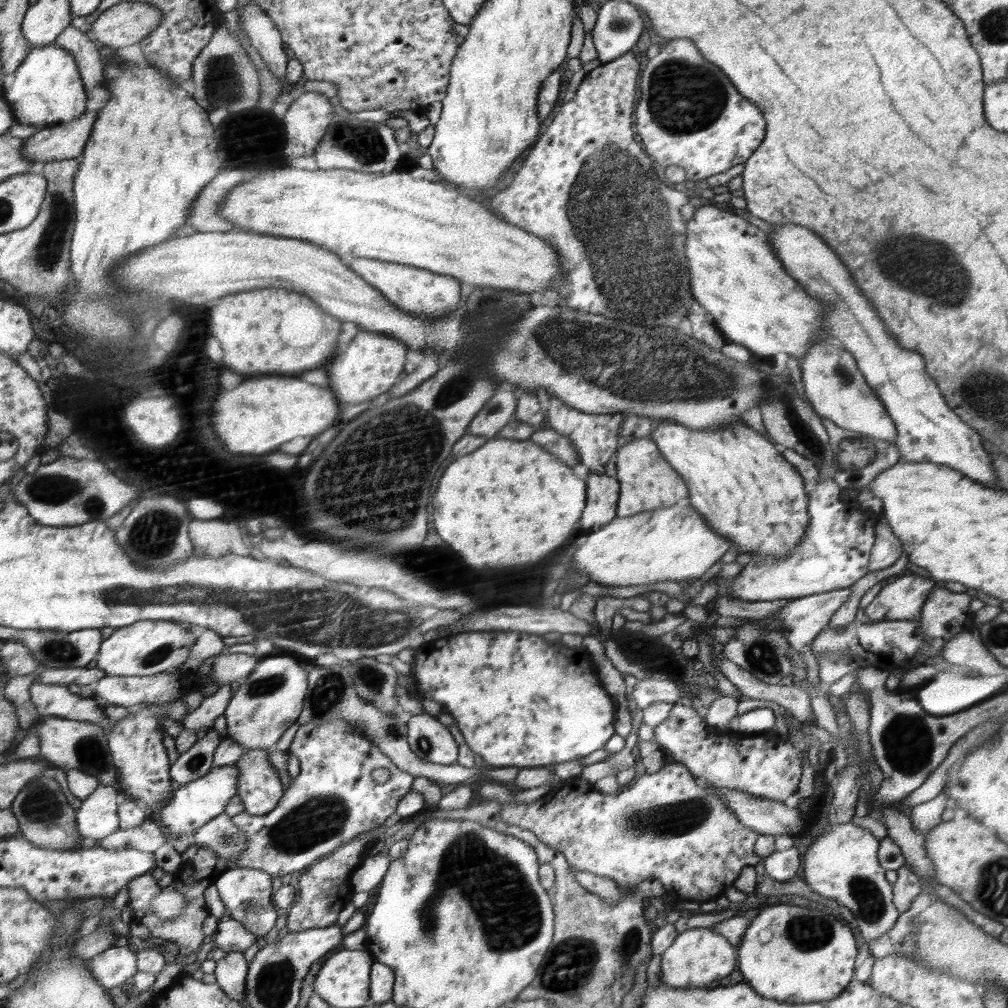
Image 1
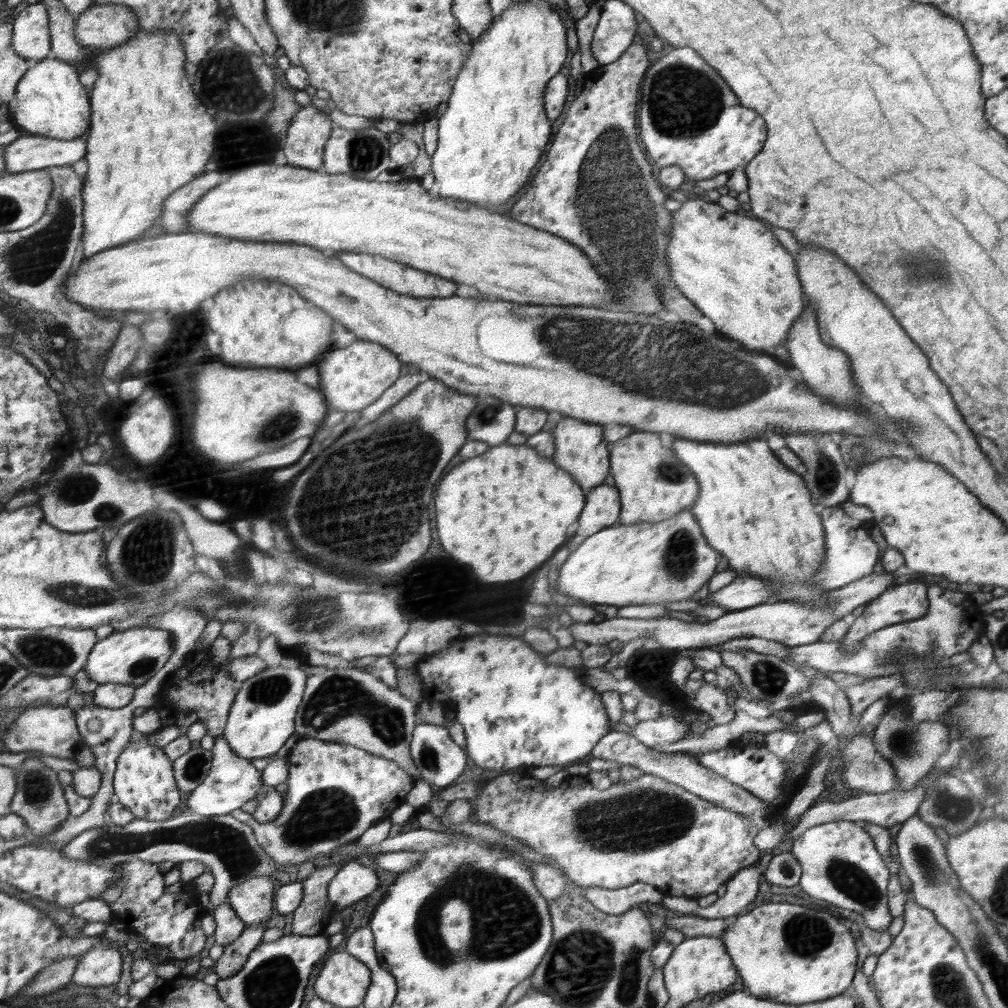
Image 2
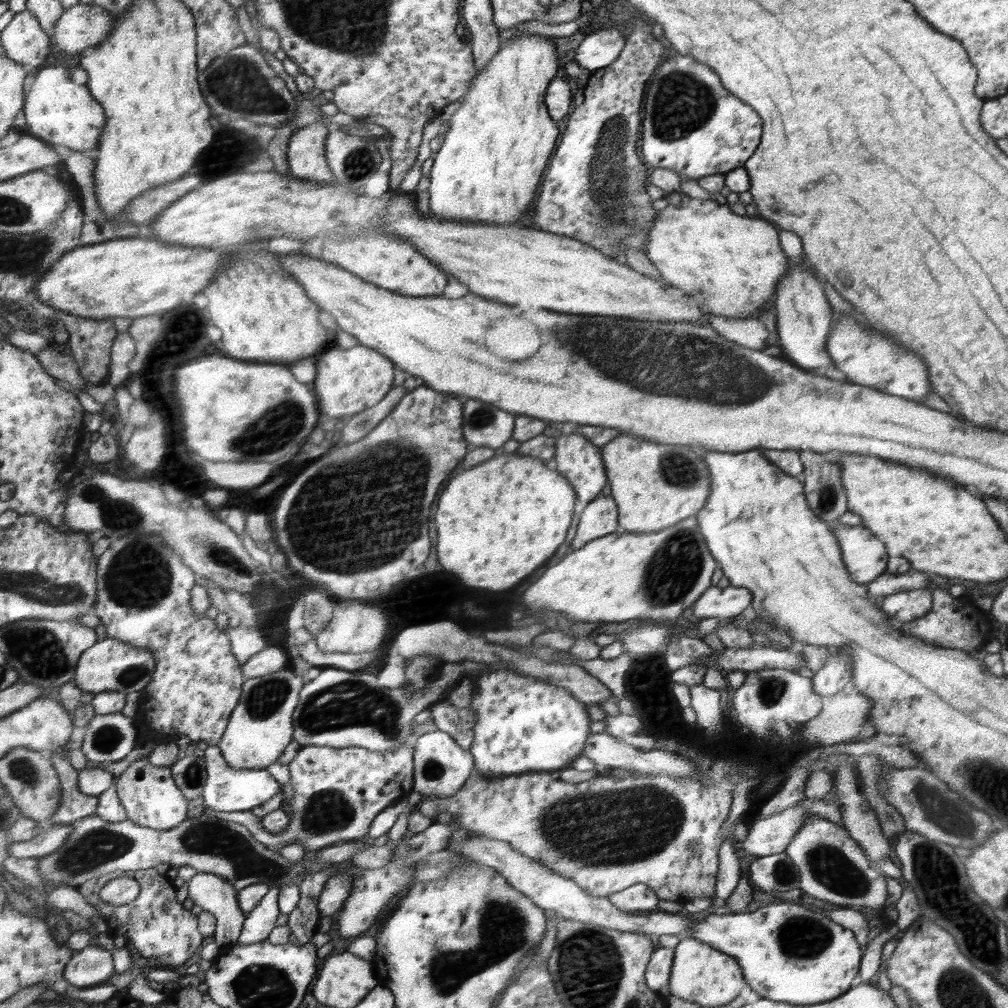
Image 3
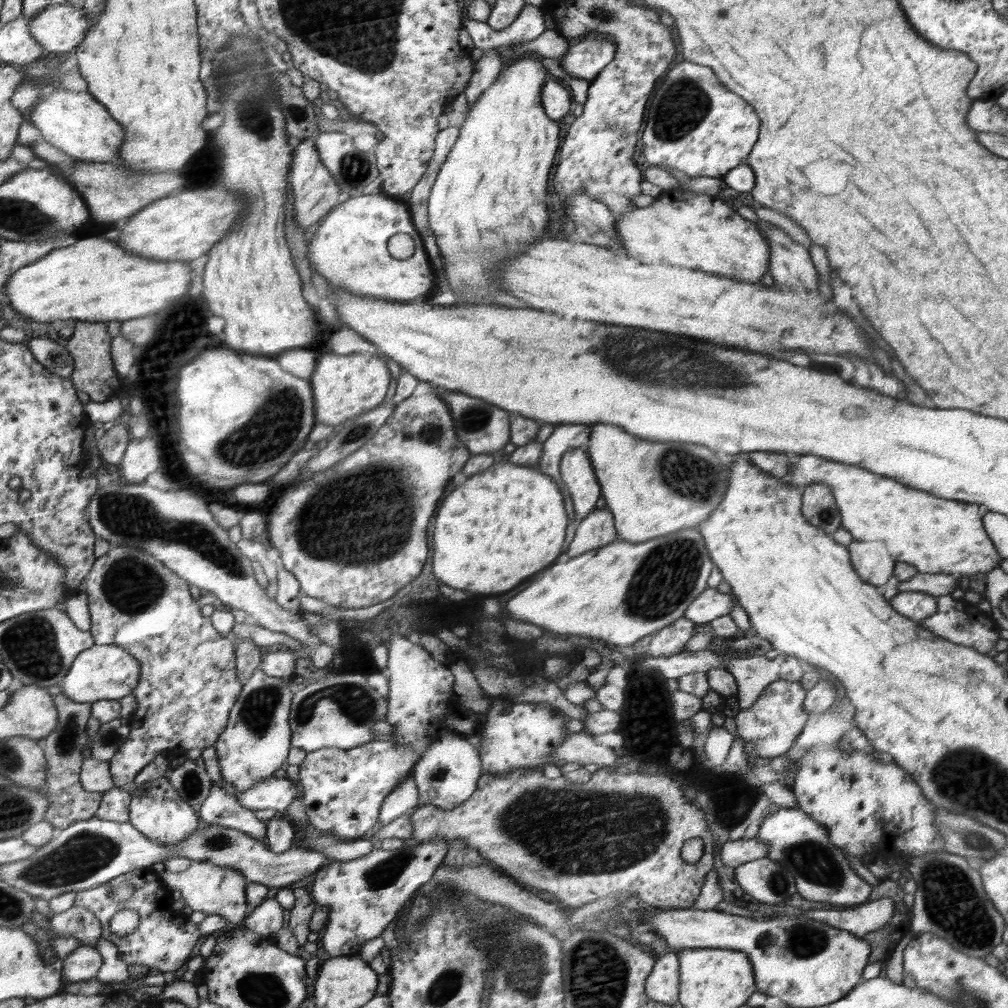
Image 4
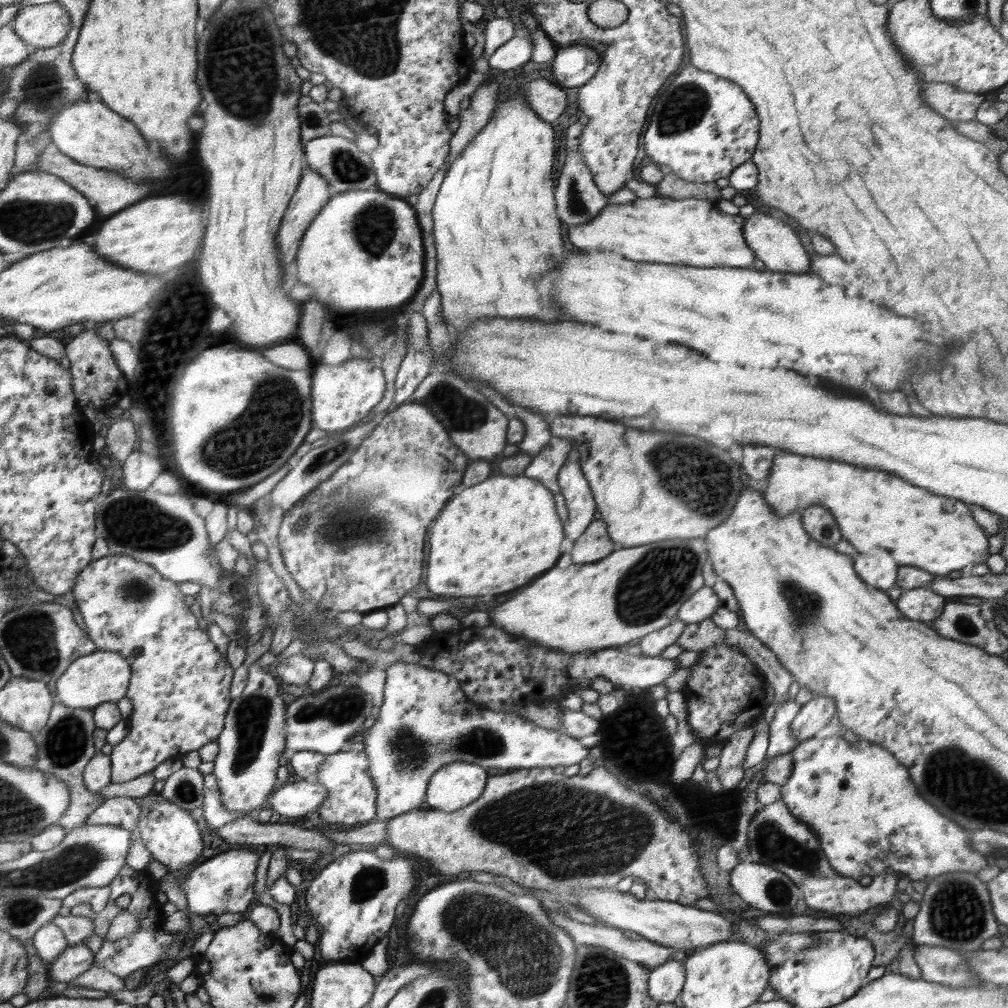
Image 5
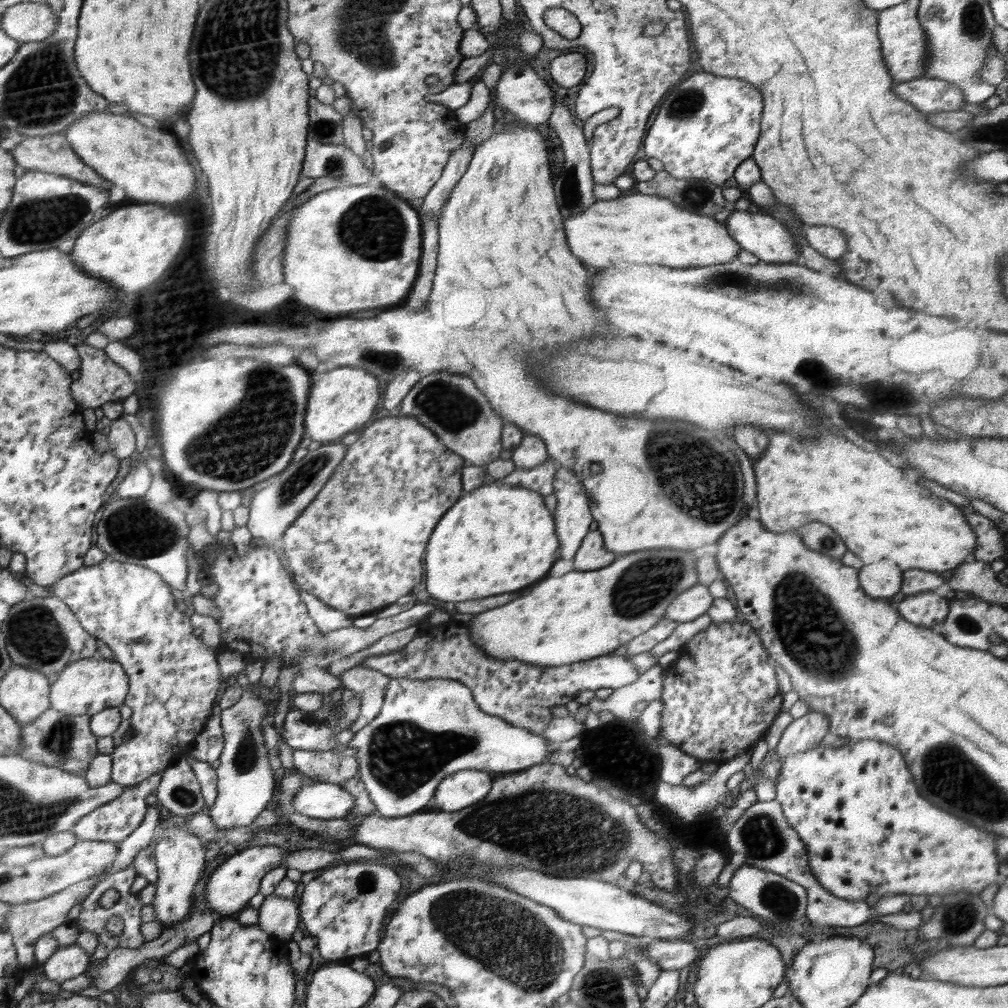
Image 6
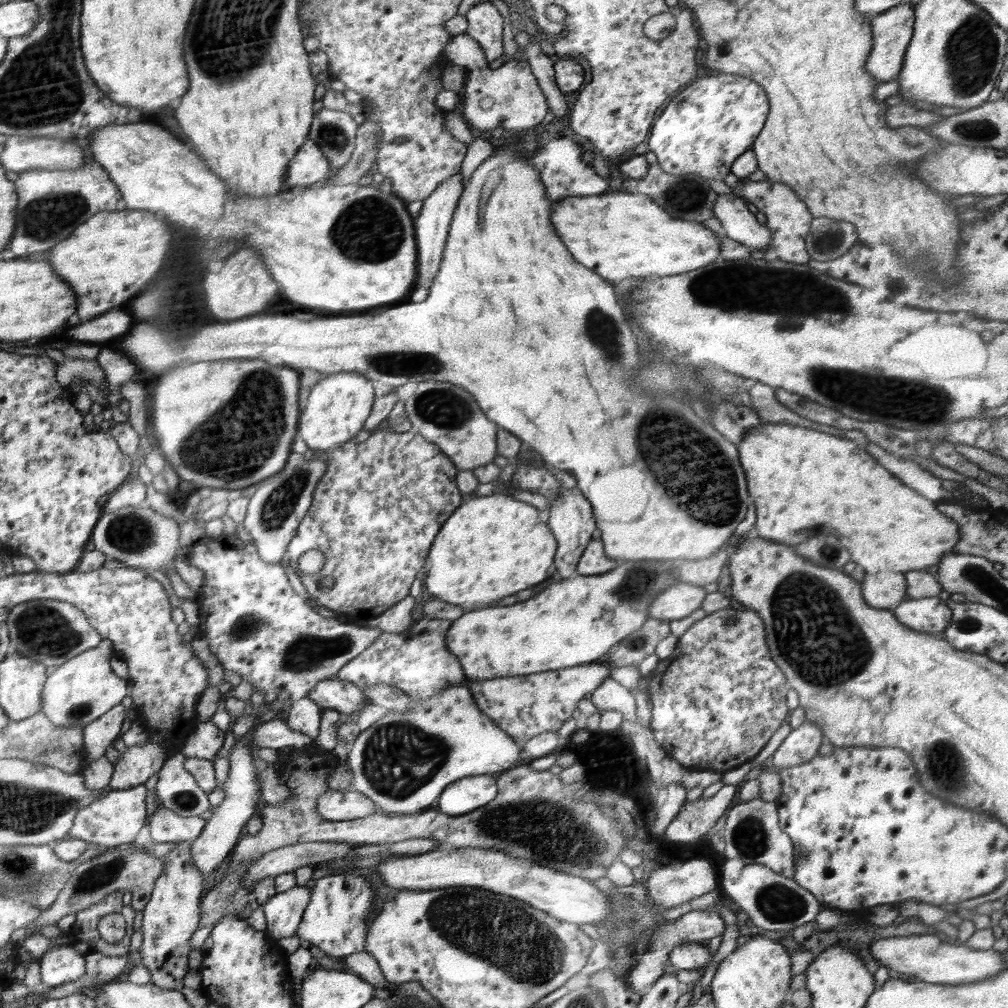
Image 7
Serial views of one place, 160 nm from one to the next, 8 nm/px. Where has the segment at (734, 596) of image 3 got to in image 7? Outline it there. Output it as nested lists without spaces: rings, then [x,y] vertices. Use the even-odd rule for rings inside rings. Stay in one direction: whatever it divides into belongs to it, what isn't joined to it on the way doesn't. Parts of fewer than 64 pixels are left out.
[[[674,583],[656,596],[648,607],[650,618],[671,621],[684,618],[701,608],[708,594],[704,587],[690,583]]]

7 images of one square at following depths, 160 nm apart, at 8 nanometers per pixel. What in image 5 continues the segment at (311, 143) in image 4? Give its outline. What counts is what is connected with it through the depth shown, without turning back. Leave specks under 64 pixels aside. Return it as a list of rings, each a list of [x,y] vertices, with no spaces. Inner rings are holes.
[[[311,168],[304,171],[302,180],[291,198],[278,231],[279,254],[284,269],[295,262],[300,242],[318,211],[330,200],[328,181]]]

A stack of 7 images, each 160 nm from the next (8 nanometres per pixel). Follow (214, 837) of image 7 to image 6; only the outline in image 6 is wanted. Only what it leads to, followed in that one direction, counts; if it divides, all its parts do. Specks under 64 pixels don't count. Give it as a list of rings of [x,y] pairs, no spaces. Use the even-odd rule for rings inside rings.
[[[249,686],[230,709],[219,711],[224,736],[224,747],[220,754],[220,764],[216,768],[218,796],[215,804],[208,809],[212,822],[219,830],[229,830],[239,826],[249,826],[252,820],[268,806],[274,796],[276,778],[268,764],[268,750],[262,738],[262,720],[268,714],[266,702],[252,694],[254,686]]]

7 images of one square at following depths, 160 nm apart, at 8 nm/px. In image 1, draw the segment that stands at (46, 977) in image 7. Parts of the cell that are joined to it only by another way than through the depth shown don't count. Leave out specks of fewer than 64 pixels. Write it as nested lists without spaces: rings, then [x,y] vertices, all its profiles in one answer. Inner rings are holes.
[[[112,946],[93,956],[88,961],[91,974],[98,978],[99,985],[111,989],[126,984],[138,970],[138,958],[134,948]]]

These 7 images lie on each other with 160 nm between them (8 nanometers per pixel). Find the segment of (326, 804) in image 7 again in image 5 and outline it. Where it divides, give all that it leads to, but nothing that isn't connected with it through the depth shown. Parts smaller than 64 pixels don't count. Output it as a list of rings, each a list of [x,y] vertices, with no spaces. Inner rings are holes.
[[[312,779],[285,782],[269,794],[264,807],[268,804],[285,817],[304,817],[316,811],[328,795],[328,790]]]

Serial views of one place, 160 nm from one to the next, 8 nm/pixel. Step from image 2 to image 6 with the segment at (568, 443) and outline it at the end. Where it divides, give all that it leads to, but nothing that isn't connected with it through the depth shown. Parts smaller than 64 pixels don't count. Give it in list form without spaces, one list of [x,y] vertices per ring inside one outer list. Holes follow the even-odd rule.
[[[568,466],[555,472],[553,482],[554,496],[558,501],[555,522],[556,533],[560,536],[560,558],[570,560],[575,557],[583,538],[587,536],[592,524],[588,495],[582,481]]]

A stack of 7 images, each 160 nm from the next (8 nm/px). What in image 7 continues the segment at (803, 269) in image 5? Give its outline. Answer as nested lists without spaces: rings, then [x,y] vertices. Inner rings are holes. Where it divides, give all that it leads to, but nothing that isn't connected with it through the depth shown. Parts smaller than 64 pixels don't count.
[[[719,194],[713,206],[713,216],[722,224],[721,233],[751,250],[763,251],[772,248],[772,231],[756,221],[755,214],[748,210],[748,202],[742,197]]]

